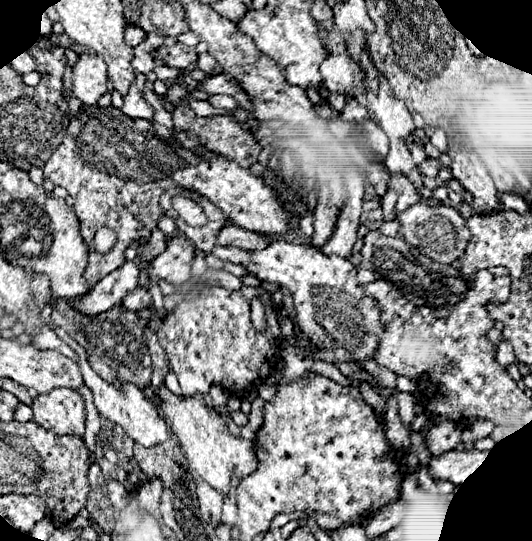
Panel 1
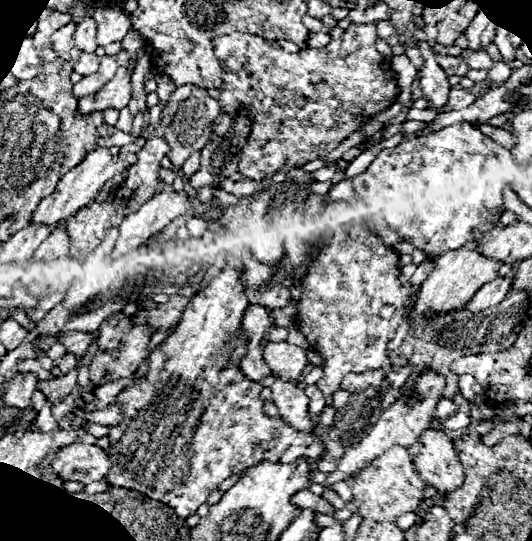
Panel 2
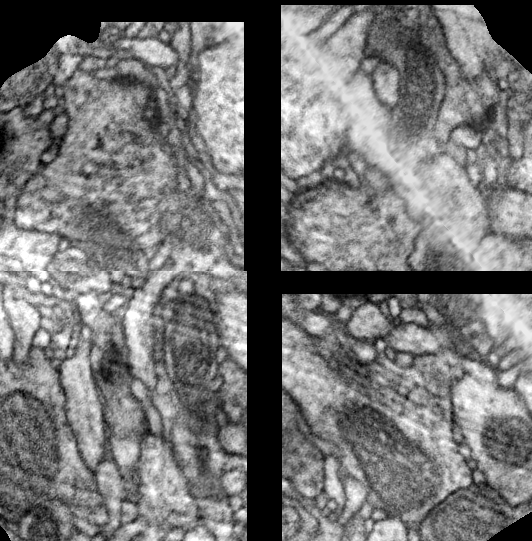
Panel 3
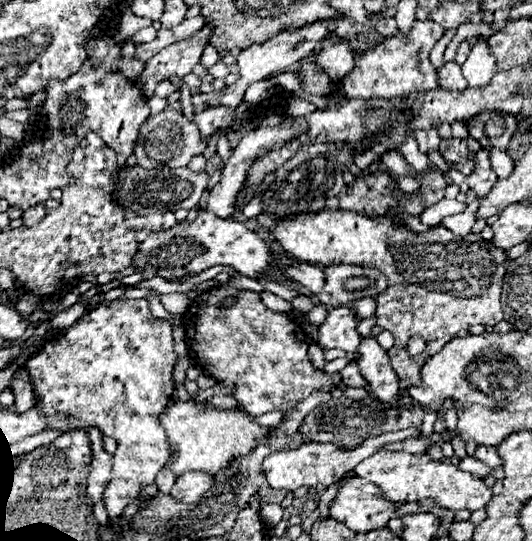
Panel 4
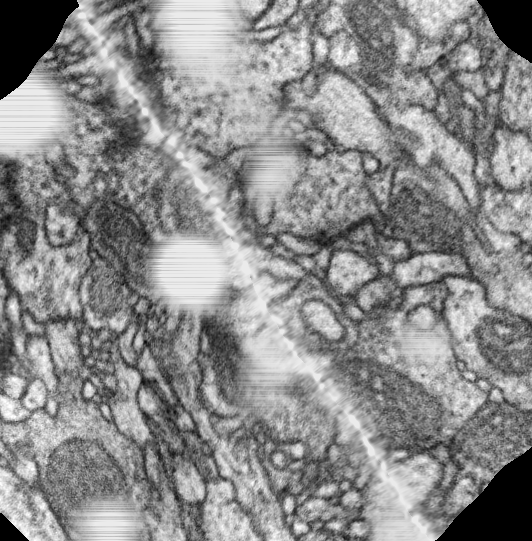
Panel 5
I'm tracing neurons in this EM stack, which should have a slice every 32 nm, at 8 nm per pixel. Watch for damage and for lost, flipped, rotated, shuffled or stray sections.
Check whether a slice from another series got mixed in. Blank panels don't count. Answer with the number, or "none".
none

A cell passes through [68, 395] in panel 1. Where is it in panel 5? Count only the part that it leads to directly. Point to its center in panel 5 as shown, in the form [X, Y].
[515, 158]

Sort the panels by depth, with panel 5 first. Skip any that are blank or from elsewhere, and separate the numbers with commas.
5, 1, 4, 3, 2

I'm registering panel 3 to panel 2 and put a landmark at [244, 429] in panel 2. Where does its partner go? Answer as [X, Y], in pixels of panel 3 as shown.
[414, 388]

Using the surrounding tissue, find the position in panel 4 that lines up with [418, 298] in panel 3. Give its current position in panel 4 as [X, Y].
[339, 390]

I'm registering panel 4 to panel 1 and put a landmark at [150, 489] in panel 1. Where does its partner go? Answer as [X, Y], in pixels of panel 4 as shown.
[251, 521]

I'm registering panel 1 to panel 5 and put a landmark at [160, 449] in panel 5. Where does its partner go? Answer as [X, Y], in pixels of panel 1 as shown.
[365, 98]

